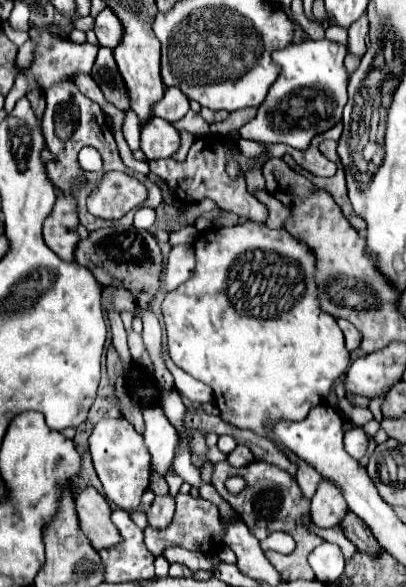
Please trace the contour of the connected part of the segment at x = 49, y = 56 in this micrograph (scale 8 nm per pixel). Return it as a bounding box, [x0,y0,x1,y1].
[31,27,99,89]

